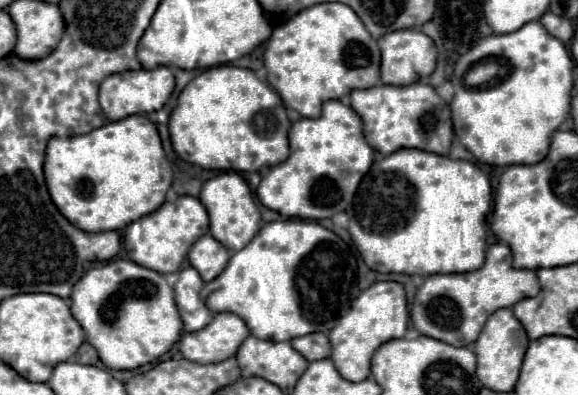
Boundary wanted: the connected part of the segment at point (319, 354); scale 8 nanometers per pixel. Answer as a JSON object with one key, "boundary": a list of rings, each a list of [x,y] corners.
{"boundary":[[[310,333],[298,339],[290,341],[292,347],[306,359],[306,361],[314,361],[314,359],[326,359],[330,357],[330,341],[324,333]]]}

